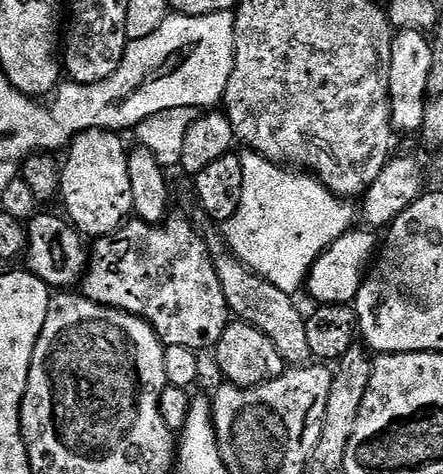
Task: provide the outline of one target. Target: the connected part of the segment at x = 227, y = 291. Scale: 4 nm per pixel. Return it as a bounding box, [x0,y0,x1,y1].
[207,234,313,364]

